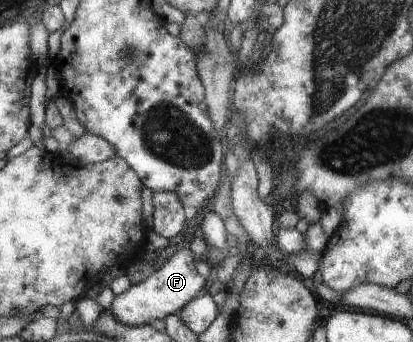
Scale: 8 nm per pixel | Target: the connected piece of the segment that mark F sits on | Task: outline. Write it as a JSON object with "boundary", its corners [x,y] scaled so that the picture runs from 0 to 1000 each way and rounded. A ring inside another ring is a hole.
{"boundary":[[[472,626],[472,629],[470,629],[470,632],[465,632],[465,635],[455,635],[455,632],[453,632],[453,652],[450,652],[450,655],[448,655],[448,670],[446,670],[446,673],[443,673],[443,675],[441,675],[441,681],[438,681],[438,687],[436,687],[436,690],[433,690],[433,693],[431,693],[431,699],[429,699],[429,702],[424,702],[424,705],[419,705],[419,711],[424,711],[424,708],[429,708],[429,705],[431,705],[431,713],[433,713],[433,716],[438,716],[438,713],[441,713],[441,711],[443,711],[443,708],[450,708],[450,711],[453,711],[453,713],[450,713],[450,722],[446,722],[446,725],[443,725],[443,728],[436,728],[436,734],[433,734],[433,731],[431,731],[431,734],[429,734],[429,737],[426,737],[426,740],[424,740],[424,743],[421,743],[421,746],[416,746],[416,749],[414,749],[414,754],[412,754],[412,757],[407,757],[407,763],[404,763],[404,766],[402,766],[402,769],[400,769],[400,772],[397,772],[397,775],[395,775],[395,778],[392,778],[392,781],[390,781],[390,784],[383,784],[383,787],[380,787],[380,789],[378,789],[378,792],[373,792],[373,795],[368,795],[368,798],[366,798],[366,801],[363,801],[363,804],[361,804],[361,807],[358,807],[358,810],[356,810],[356,813],[354,813],[354,816],[351,816],[351,819],[349,819],[349,822],[346,822],[346,825],[339,825],[339,827],[334,827],[334,830],[332,830],[332,833],[322,833],[322,830],[320,830],[320,833],[317,833],[317,839],[315,839],[315,842],[312,842],[312,845],[310,845],[310,848],[308,848],[308,851],[305,851],[305,854],[300,854],[300,857],[295,857],[295,860],[291,860],[291,863],[288,863],[288,865],[281,865],[281,868],[278,868],[278,871],[276,871],[276,880],[274,880],[274,889],[271,889],[271,892],[269,892],[269,898],[266,898],[266,904],[262,904],[262,906],[266,906],[266,909],[269,909],[269,912],[271,912],[271,915],[274,915],[274,924],[276,924],[276,927],[281,927],[281,933],[286,933],[286,939],[288,939],[288,942],[295,942],[295,944],[303,944],[303,947],[305,947],[305,950],[312,950],[312,953],[346,953],[346,950],[354,950],[354,947],[361,947],[361,944],[363,944],[363,939],[368,939],[368,936],[373,936],[373,933],[395,933],[395,936],[397,936],[397,933],[400,933],[400,927],[407,927],[407,924],[409,924],[409,921],[416,921],[416,918],[429,918],[429,915],[431,915],[431,909],[436,909],[436,906],[438,906],[438,904],[441,904],[441,901],[443,901],[443,898],[446,898],[446,895],[448,895],[448,892],[450,892],[450,889],[453,889],[453,886],[455,886],[455,883],[458,883],[458,880],[465,880],[465,874],[470,874],[470,871],[472,871],[472,868],[479,868],[479,865],[484,865],[484,863],[489,863],[489,865],[492,865],[492,863],[494,863],[494,860],[499,860],[499,854],[496,854],[496,851],[494,851],[494,833],[499,833],[499,816],[496,816],[496,813],[494,813],[494,810],[492,810],[492,807],[489,807],[489,804],[484,804],[484,798],[479,798],[479,792],[477,792],[477,789],[475,789],[475,784],[472,784],[472,778],[470,778],[470,772],[472,772],[472,769],[475,769],[475,763],[477,763],[477,760],[479,760],[479,757],[477,757],[477,751],[475,751],[475,749],[472,749],[472,746],[470,746],[470,740],[465,740],[465,734],[462,734],[462,728],[460,728],[460,725],[458,725],[458,722],[455,722],[455,719],[453,719],[453,716],[455,716],[455,711],[458,711],[458,705],[460,705],[460,696],[465,696],[465,693],[470,693],[470,687],[467,687],[467,681],[470,681],[470,675],[472,675],[472,673],[470,673],[470,670],[467,670],[467,664],[470,664],[470,661],[472,661],[472,658],[475,658],[475,655],[477,655],[477,643],[475,643],[475,626]]]}

